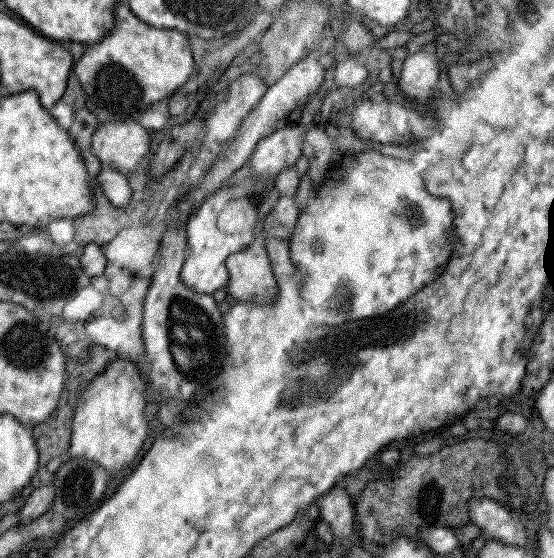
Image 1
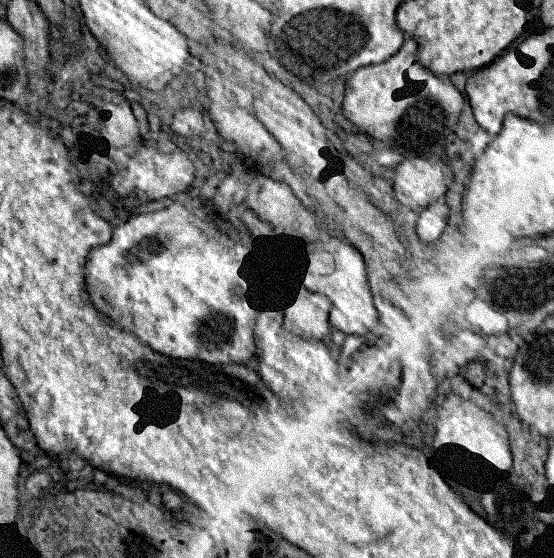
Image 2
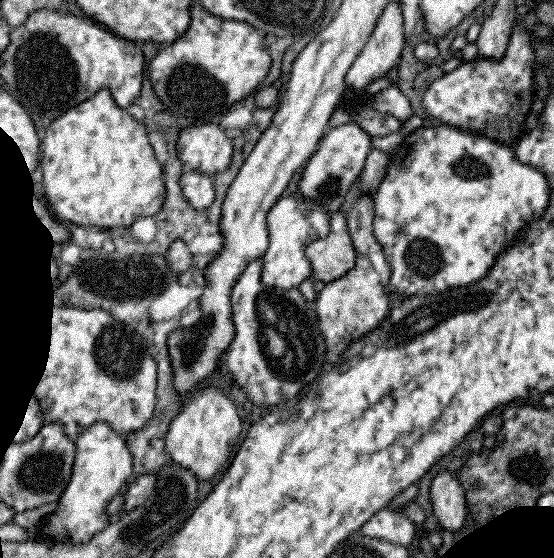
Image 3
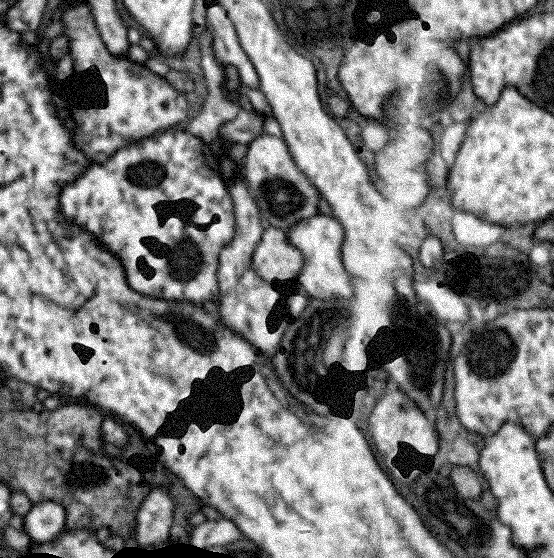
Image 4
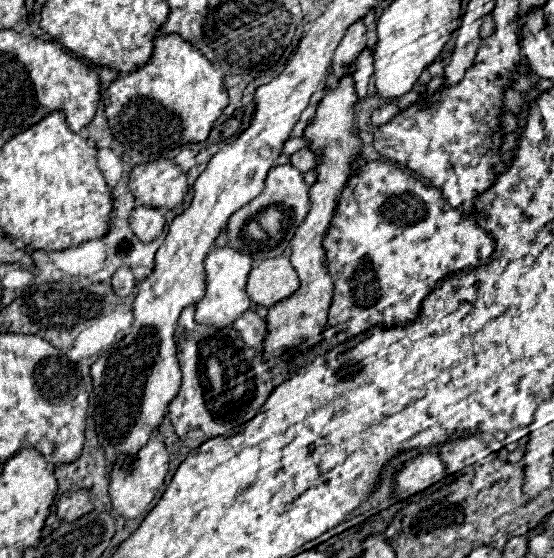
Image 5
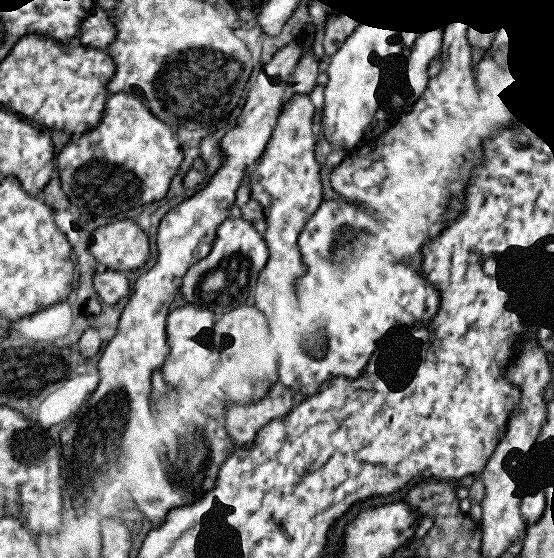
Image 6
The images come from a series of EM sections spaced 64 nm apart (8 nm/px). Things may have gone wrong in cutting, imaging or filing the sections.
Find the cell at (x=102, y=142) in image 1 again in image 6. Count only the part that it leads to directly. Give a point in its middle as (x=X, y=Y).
(x=121, y=246)

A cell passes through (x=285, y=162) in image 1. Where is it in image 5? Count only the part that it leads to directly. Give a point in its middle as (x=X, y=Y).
(x=276, y=213)

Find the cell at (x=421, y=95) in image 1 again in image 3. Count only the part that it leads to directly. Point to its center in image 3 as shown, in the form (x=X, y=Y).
(x=495, y=30)

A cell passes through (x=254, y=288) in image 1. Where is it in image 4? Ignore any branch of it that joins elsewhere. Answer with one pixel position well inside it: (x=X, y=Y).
(x=277, y=262)

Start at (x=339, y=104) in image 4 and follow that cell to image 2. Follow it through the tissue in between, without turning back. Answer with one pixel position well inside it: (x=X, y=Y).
(x=358, y=144)

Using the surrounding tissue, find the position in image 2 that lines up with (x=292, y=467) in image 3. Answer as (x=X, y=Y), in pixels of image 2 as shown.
(x=387, y=498)

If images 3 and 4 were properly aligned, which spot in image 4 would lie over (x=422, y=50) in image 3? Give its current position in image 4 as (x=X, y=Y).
(x=188, y=59)

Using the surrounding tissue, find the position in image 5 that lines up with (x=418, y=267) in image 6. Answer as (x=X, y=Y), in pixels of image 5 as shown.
(x=473, y=215)

